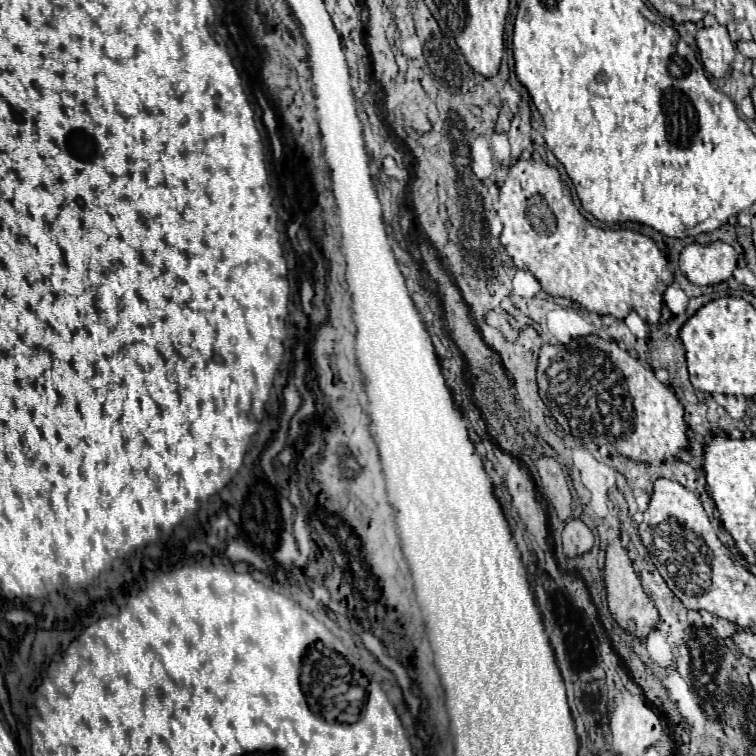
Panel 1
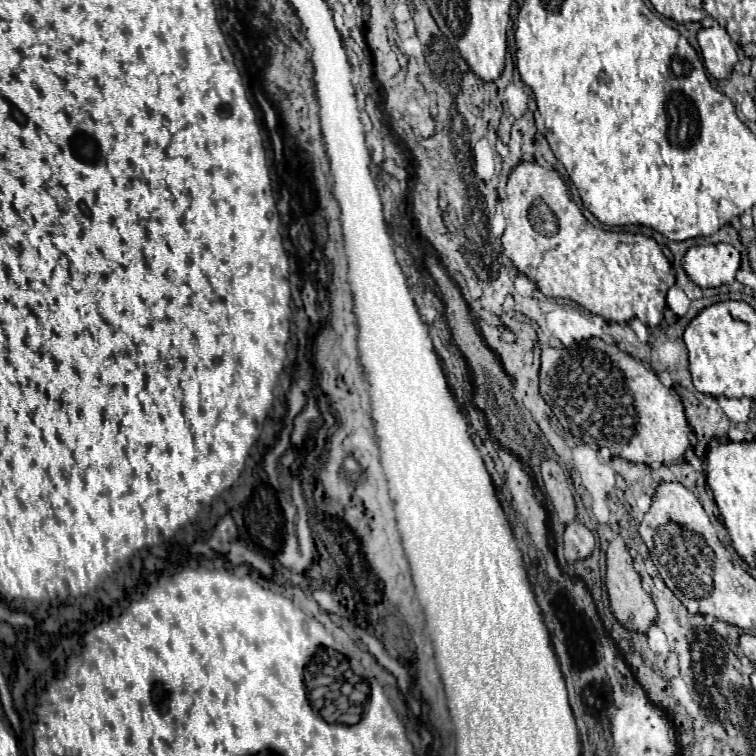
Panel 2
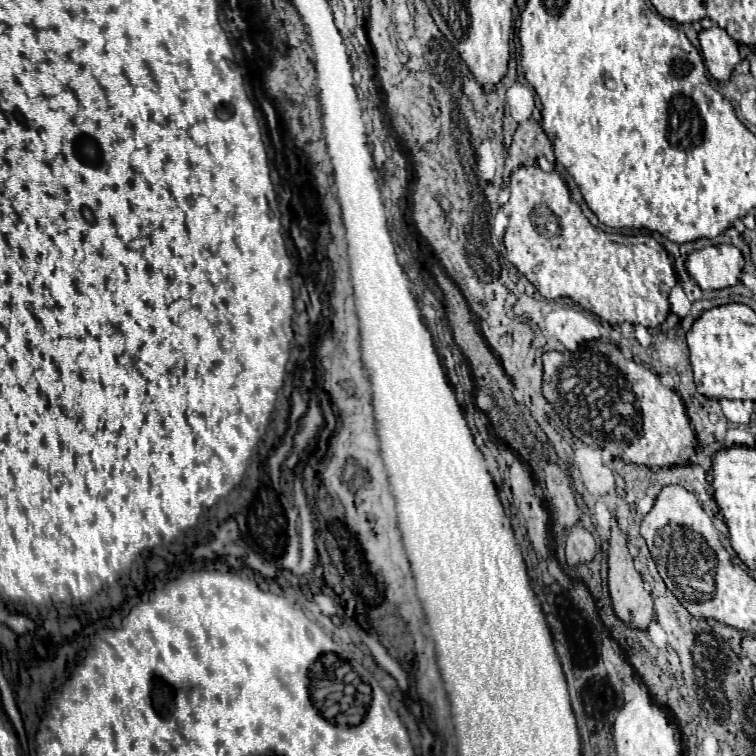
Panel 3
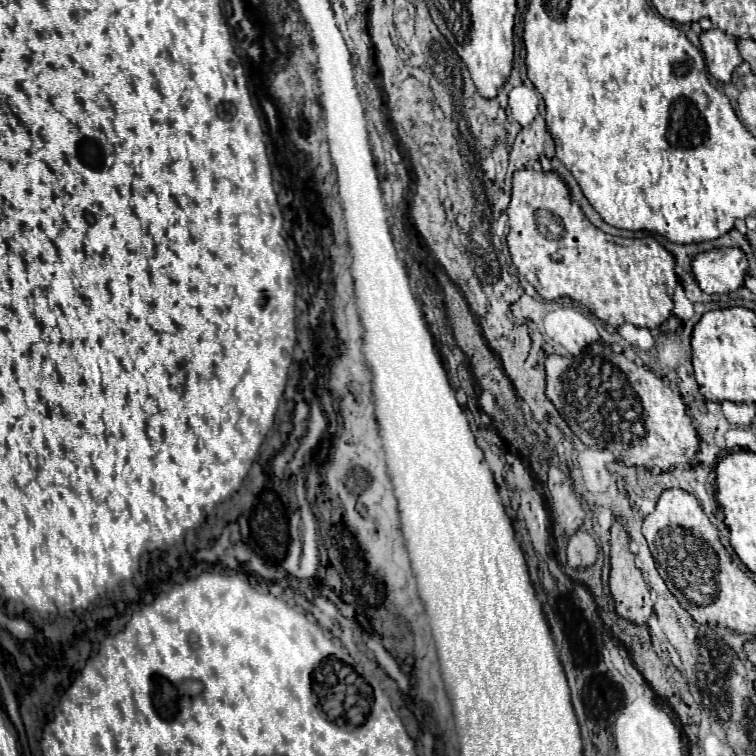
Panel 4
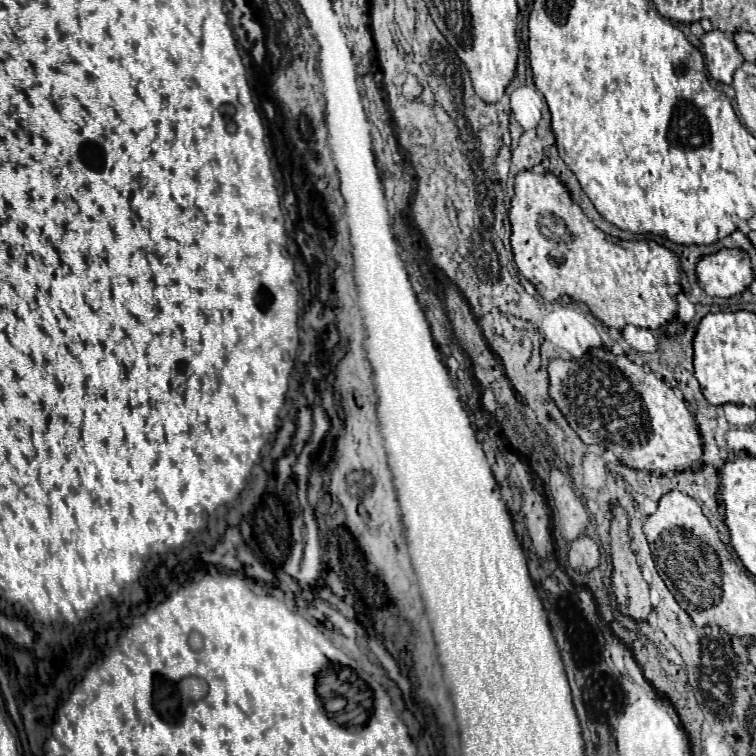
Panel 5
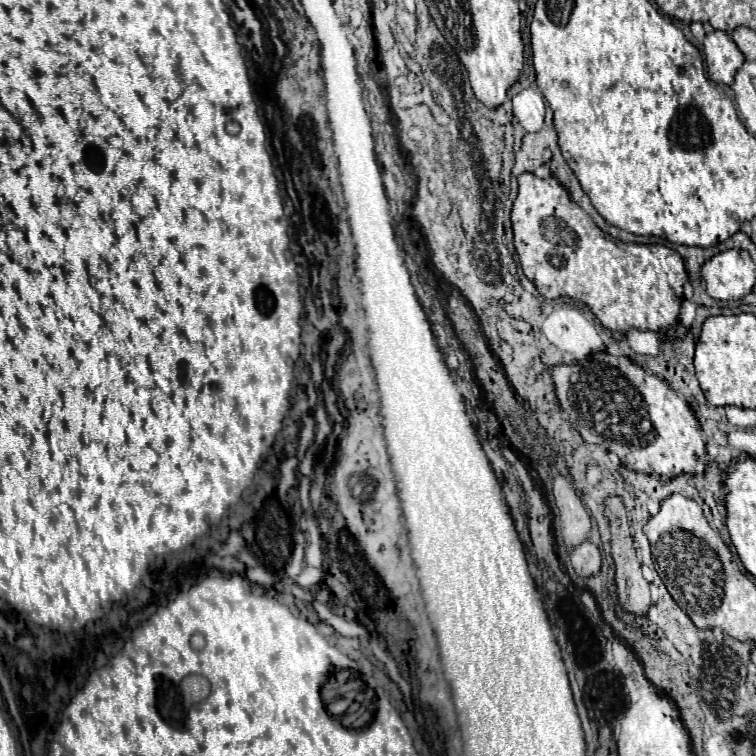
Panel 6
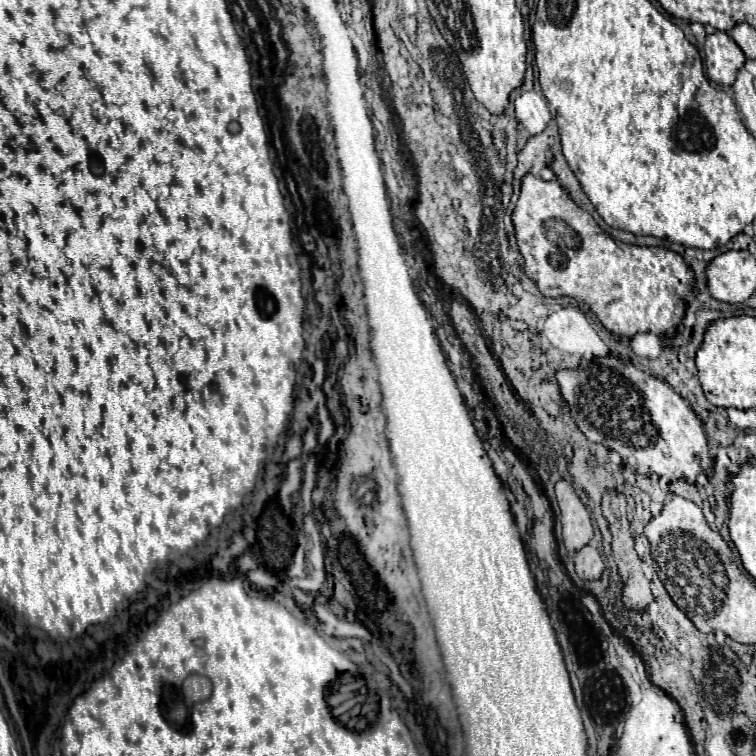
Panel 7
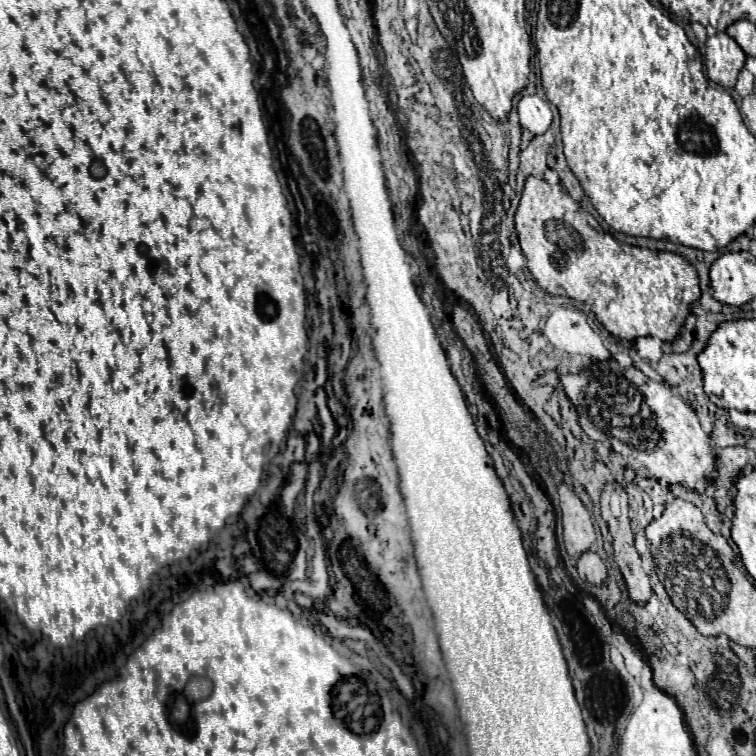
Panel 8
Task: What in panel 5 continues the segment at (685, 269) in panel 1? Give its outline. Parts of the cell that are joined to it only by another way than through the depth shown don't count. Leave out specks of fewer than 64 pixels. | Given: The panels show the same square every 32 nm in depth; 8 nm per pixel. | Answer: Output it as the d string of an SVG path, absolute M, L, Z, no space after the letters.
M722 248L696 262L696 276L708 296L742 294L754 280L750 258L740 248Z

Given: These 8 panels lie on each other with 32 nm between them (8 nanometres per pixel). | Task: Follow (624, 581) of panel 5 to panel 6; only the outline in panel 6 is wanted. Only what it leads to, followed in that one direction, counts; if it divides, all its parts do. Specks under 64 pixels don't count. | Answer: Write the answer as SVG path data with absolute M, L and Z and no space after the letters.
M608 498L606 500L606 516L610 520L610 532L612 532L612 558L614 558L614 566L616 566L616 592L618 592L618 602L622 606L624 612L630 612L634 616L646 616L648 608L652 606L650 602L650 588L648 582L642 576L640 570L640 562L636 558L636 552L632 548L632 536L630 536L630 524L628 524L628 516L626 516L626 508L622 504L620 498Z

